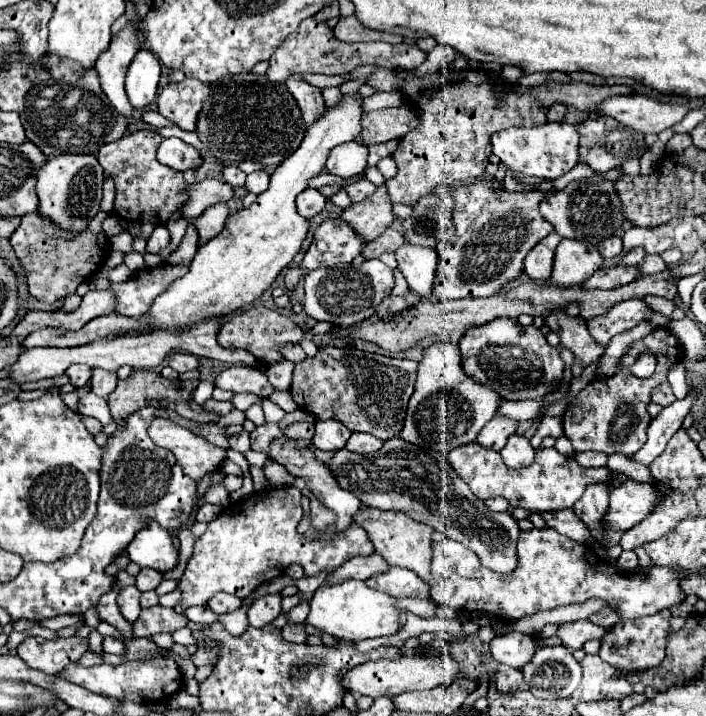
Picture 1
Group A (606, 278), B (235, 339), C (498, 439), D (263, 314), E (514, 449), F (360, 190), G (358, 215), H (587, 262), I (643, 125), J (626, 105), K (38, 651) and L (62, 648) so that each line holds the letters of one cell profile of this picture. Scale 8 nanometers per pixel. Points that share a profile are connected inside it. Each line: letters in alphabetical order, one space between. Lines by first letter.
A
B D
C
E
F
G
H
I J
K L

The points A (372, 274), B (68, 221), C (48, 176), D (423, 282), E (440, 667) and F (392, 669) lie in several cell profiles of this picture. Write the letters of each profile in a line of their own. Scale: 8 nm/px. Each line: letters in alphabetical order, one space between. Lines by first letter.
A
B C
D
E F

